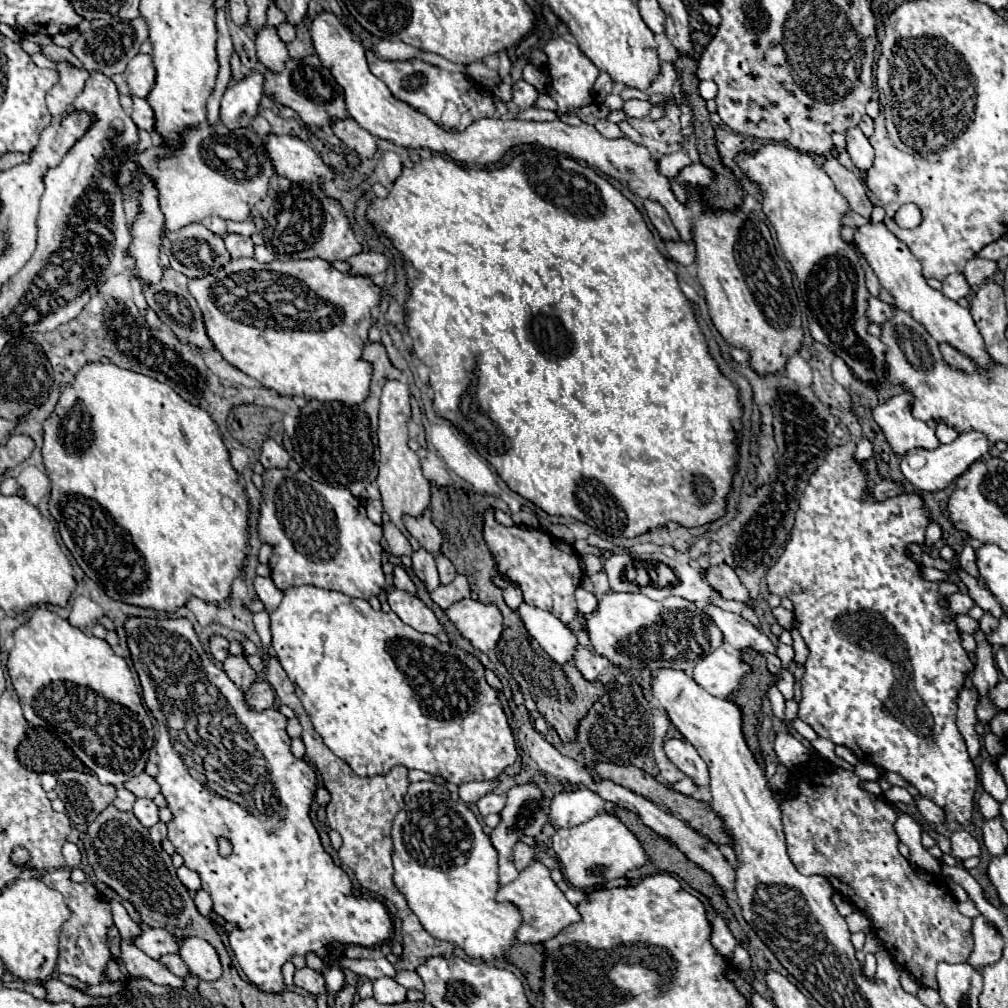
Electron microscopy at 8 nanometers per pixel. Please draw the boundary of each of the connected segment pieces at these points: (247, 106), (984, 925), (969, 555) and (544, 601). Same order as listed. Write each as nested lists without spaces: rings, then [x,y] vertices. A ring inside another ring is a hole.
[[[249,70],[243,80],[227,88],[221,100],[221,122],[231,130],[249,126],[259,114],[263,94],[263,72]]]
[[[983,914],[973,918],[973,938],[975,938],[975,948],[967,960],[971,966],[983,968],[1001,958],[1005,946],[1003,936],[993,926],[993,922],[987,920]]]
[[[965,544],[965,548],[963,548],[963,552],[961,552],[961,556],[959,556],[959,564],[961,564],[961,568],[969,574],[969,576],[973,576],[981,586],[985,586],[985,582],[983,582],[983,578],[979,576],[979,568],[977,568],[977,556],[975,556],[975,550],[969,546],[969,544]]]
[[[487,508],[483,538],[497,560],[497,568],[501,576],[509,578],[523,590],[523,598],[527,604],[547,610],[553,616],[557,616],[561,622],[569,624],[577,614],[575,590],[581,586],[581,580],[583,580],[577,550],[571,544],[559,538],[555,540],[551,534],[541,530],[533,530],[533,528],[523,530],[521,526],[507,528],[499,524],[493,514],[495,510]]]

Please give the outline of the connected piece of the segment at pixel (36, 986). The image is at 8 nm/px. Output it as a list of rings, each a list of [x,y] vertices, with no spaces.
[[[11,980],[5,983],[6,988],[19,988],[25,992],[31,992],[35,998],[45,998],[47,996],[47,988],[43,986],[43,982],[23,982],[23,980]]]

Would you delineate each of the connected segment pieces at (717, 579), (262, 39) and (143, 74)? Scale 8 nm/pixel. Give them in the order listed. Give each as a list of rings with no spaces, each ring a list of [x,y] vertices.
[[[721,564],[717,568],[711,568],[705,572],[707,574],[707,582],[725,598],[725,600],[737,600],[743,602],[747,606],[753,606],[753,600],[747,592],[747,588],[743,588],[741,580],[737,578],[737,574],[727,566]]]
[[[265,24],[263,28],[255,30],[255,46],[257,46],[257,58],[261,66],[279,72],[283,70],[283,64],[287,62],[287,44],[279,38],[277,28]]]
[[[149,54],[133,56],[127,64],[125,78],[129,84],[129,94],[145,98],[155,84],[155,66],[151,56]]]

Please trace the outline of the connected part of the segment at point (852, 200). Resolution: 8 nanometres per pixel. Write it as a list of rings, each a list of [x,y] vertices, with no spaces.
[[[831,156],[825,158],[823,170],[835,182],[839,194],[851,204],[851,210],[857,212],[857,214],[861,214],[861,216],[865,216],[865,218],[869,218],[871,210],[873,210],[873,204],[871,204],[871,200],[865,194],[863,182],[851,170],[847,170],[845,166],[841,166],[839,160],[835,160]]]

